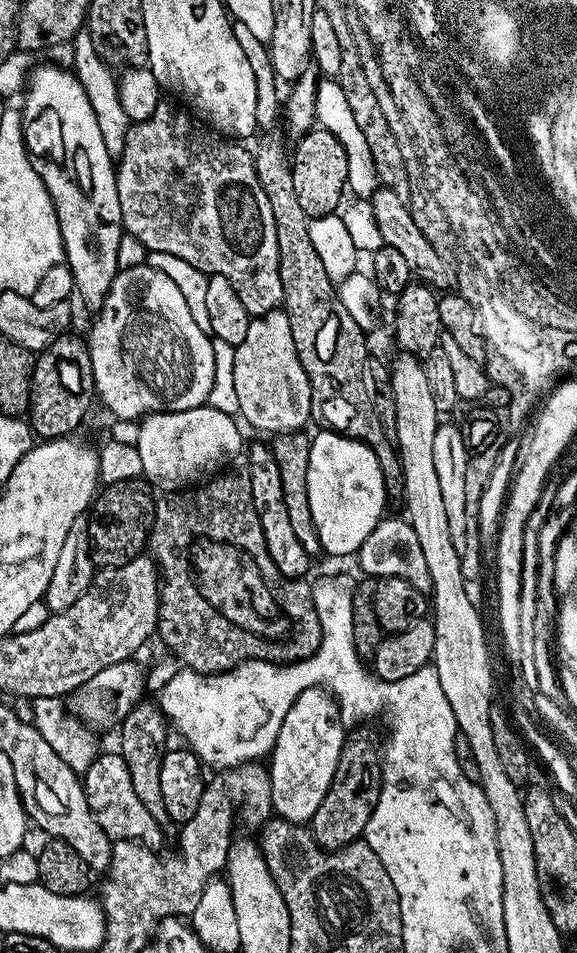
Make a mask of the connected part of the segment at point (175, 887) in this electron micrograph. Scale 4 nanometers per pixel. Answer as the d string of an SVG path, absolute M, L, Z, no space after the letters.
M208 784L204 787L198 810L179 829L178 854L158 858L157 854L149 849L151 847L143 841L113 841L111 862L106 874L108 878L114 880L102 886L104 894L102 906L105 913L109 917L117 918L121 911L131 912L132 908L133 912L141 912L141 908L148 907L144 918L150 922L172 916L191 917L208 881L227 867L233 835L232 818L229 797L218 794Z

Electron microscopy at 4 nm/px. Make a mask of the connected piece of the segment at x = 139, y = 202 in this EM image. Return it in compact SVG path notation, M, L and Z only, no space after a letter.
M162 102L150 118L137 120L128 129L124 149L115 165L125 233L148 252L174 254L174 258L190 262L190 266L208 276L229 280L249 317L275 312L284 303L278 234L274 230L274 214L270 214L266 190L262 190L258 182L253 153L249 149L247 152L243 143L217 138L207 131L199 132L197 121L180 108Z

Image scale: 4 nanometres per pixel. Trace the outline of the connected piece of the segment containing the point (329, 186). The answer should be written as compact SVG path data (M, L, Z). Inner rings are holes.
M313 126L305 136L299 137L295 141L296 149L290 152L294 195L309 218L333 215L341 207L348 186L348 159L339 135L320 127Z

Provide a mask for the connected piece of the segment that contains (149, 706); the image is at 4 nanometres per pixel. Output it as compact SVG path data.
M139 701L121 722L118 733L120 733L119 754L122 755L124 762L128 766L132 788L134 794L138 796L144 807L152 814L152 818L156 821L163 833L174 828L172 819L166 814L165 802L162 801L161 790L161 763L164 755L168 751L168 722L159 707L152 701Z

